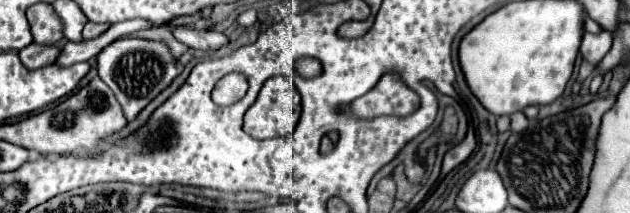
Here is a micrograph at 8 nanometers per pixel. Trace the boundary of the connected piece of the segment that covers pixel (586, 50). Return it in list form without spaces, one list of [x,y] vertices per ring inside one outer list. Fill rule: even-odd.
[[[601,31],[597,35],[585,33],[583,35],[583,43],[581,43],[581,57],[587,63],[597,65],[607,55],[607,51],[611,49],[611,43],[613,43],[613,37],[607,31]]]

